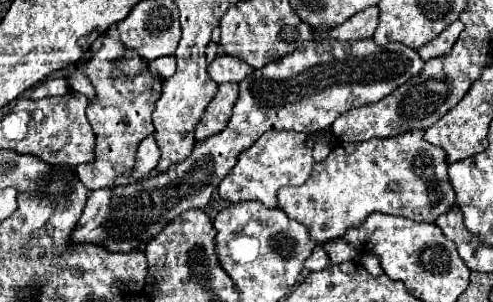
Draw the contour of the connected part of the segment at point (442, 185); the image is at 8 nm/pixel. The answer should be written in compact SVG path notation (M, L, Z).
M412 129L404 135L388 139L368 139L364 143L346 143L330 151L326 161L316 163L310 179L298 187L282 187L278 191L278 209L282 209L290 219L300 221L310 229L310 239L316 243L326 243L342 237L352 227L360 227L368 215L384 213L412 219L416 223L434 223L436 217L446 213L454 205L454 189L448 179L448 161L442 147L430 145L424 139L424 131Z

